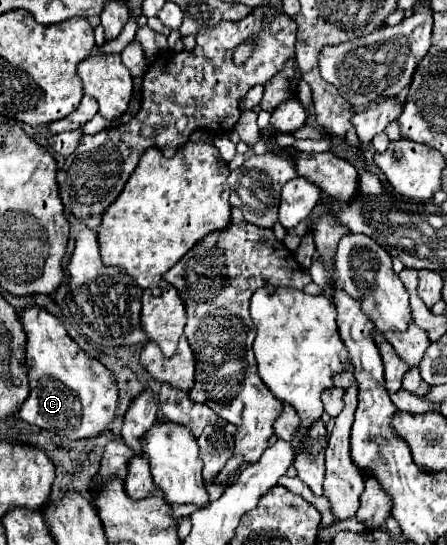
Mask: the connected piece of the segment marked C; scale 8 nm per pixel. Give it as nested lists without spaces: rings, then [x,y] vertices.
[[[27,306],[19,314],[27,344],[25,366],[29,370],[29,396],[17,416],[29,424],[49,430],[61,438],[95,438],[115,418],[117,384],[113,374],[89,358],[67,334],[63,322],[41,306]]]

